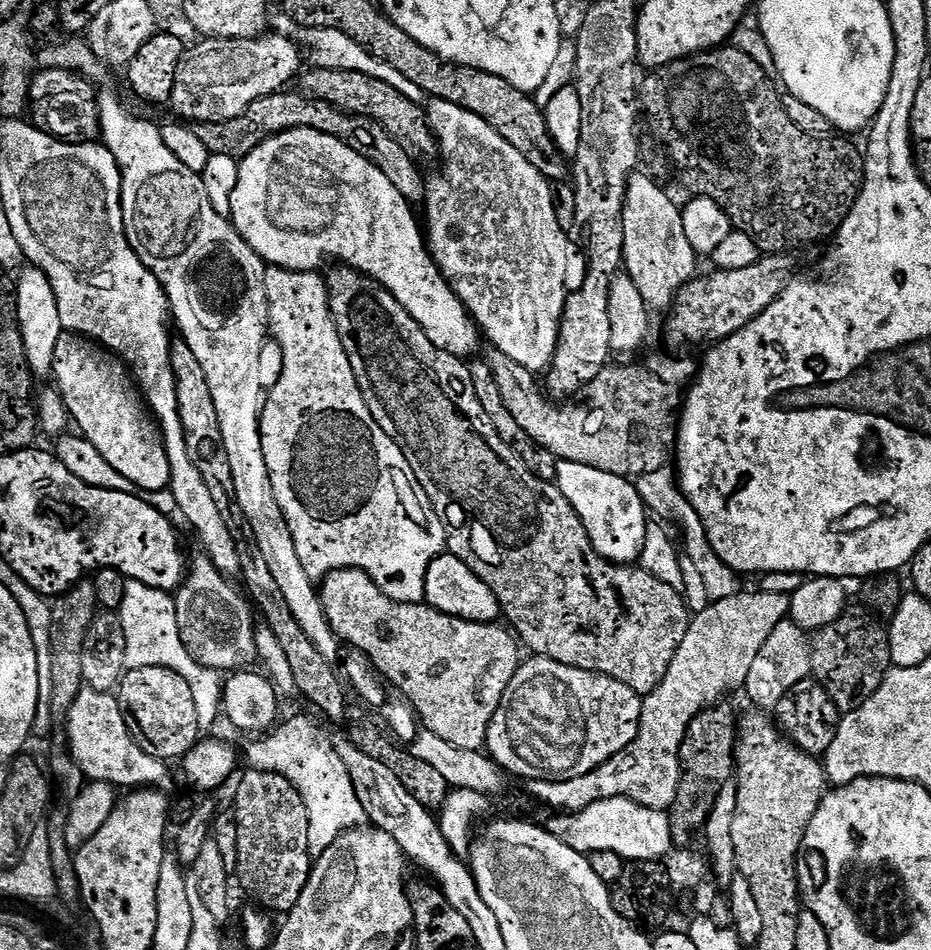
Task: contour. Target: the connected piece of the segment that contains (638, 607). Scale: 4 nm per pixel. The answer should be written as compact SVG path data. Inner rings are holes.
M347 266L333 268L336 269L326 276L328 305L336 323L338 338L346 350L346 358L350 358L354 378L362 390L362 398L366 398L366 406L370 406L370 414L374 414L374 422L378 422L378 426L382 426L382 430L386 430L386 434L394 438L402 454L406 454L406 462L410 462L410 470L414 470L420 491L424 493L427 503L435 508L436 515L444 523L447 551L462 562L466 562L466 566L470 566L470 570L474 570L474 574L478 574L478 578L482 578L482 582L486 582L486 586L494 590L494 598L498 598L501 613L506 620L508 616L507 623L511 631L527 651L529 648L529 653L549 656L554 662L562 662L578 670L609 676L641 694L654 691L662 682L662 678L666 678L666 670L670 670L670 662L678 646L682 646L682 638L686 638L690 611L682 593L674 590L674 586L666 586L666 582L658 582L654 574L650 574L641 566L612 564L606 558L602 558L602 554L594 550L586 534L586 526L582 526L574 506L564 497L562 490L556 487L553 481L538 478L524 465L522 458L514 449L506 446L506 442L502 442L498 430L494 430L490 418L486 418L486 410L482 410L482 402L478 402L478 394L474 394L474 382L470 378L469 365L459 356L452 356L446 350L438 350L438 346L434 346L434 342L426 338L422 326L418 326L418 322L410 318L410 314L394 298L394 294L390 294L390 290L386 290L379 282L371 280L356 268Z

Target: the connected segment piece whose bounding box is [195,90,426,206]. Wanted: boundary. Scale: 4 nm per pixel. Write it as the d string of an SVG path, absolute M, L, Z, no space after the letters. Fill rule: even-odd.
M285 90L270 94L266 98L254 102L245 112L238 114L238 118L228 122L195 125L198 138L202 138L202 142L213 156L226 154L243 158L249 156L263 140L277 136L279 132L295 128L318 130L322 134L330 134L334 138L338 138L338 142L350 146L350 150L362 154L362 158L366 158L371 164L378 166L378 170L382 170L382 174L386 174L386 178L390 178L390 182L394 182L398 194L402 194L402 198L406 198L409 204L423 205L426 187L425 173L420 173L420 168L416 165L419 163L414 159L412 153L406 151L382 125L365 116L355 116L349 112L338 110L321 100L313 100L303 91L292 91Z

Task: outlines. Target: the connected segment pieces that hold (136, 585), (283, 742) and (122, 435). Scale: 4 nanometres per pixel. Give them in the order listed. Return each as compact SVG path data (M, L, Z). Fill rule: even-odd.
M137 580L126 583L126 598L118 610L122 630L126 630L126 669L142 666L162 666L181 674L193 692L198 726L202 732L211 731L222 714L223 677L214 668L202 666L188 653L178 628L175 599L169 593L146 586Z
M292 716L282 724L271 734L253 739L256 741L248 748L247 767L257 772L276 772L291 782L306 808L310 850L313 857L321 856L343 832L365 823L362 802L358 800L346 764L338 758L331 739L324 737L323 730L314 721Z
M65 332L58 338L58 346L54 346L52 376L60 397L66 402L69 417L75 427L76 424L80 427L77 428L79 435L89 440L94 450L98 450L122 478L131 482L133 489L149 494L163 488L165 491L171 485L170 458L160 425L145 404L129 369L117 357L95 340Z

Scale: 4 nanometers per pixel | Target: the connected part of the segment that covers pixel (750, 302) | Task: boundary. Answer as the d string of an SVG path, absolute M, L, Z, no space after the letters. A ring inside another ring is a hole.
M764 254L758 262L754 262L754 266L746 266L746 270L712 270L709 276L697 275L696 279L676 295L676 302L670 309L668 325L664 328L664 336L672 347L669 349L680 350L683 349L680 348L683 344L700 344L703 340L705 345L712 346L728 336L738 334L738 330L754 322L754 318L758 318L758 314L762 314L762 310L774 303L782 294L782 290L786 290L786 286L792 283L792 271L796 268L792 260L795 259L788 254Z

